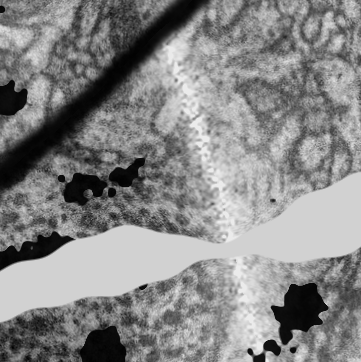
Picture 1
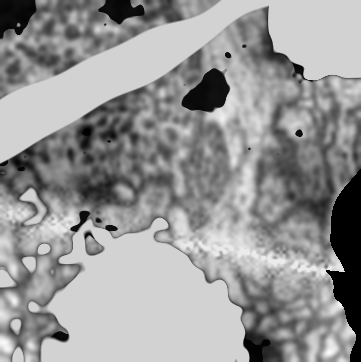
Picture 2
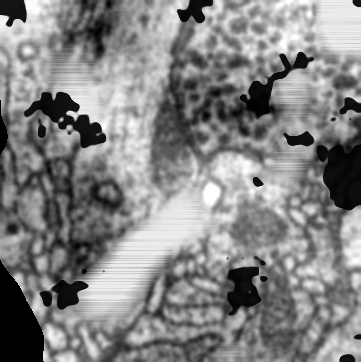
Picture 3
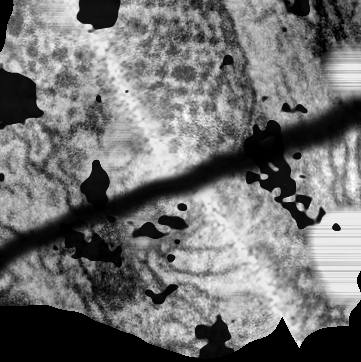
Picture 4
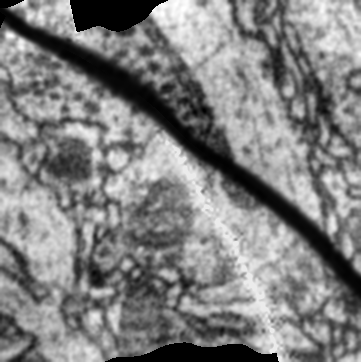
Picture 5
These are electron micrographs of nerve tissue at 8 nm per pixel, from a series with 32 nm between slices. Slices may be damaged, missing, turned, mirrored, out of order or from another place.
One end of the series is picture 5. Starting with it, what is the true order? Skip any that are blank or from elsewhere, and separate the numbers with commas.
5, 4, 3, 1, 2

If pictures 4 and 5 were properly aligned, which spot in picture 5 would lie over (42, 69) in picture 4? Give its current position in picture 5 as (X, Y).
(28, 74)

